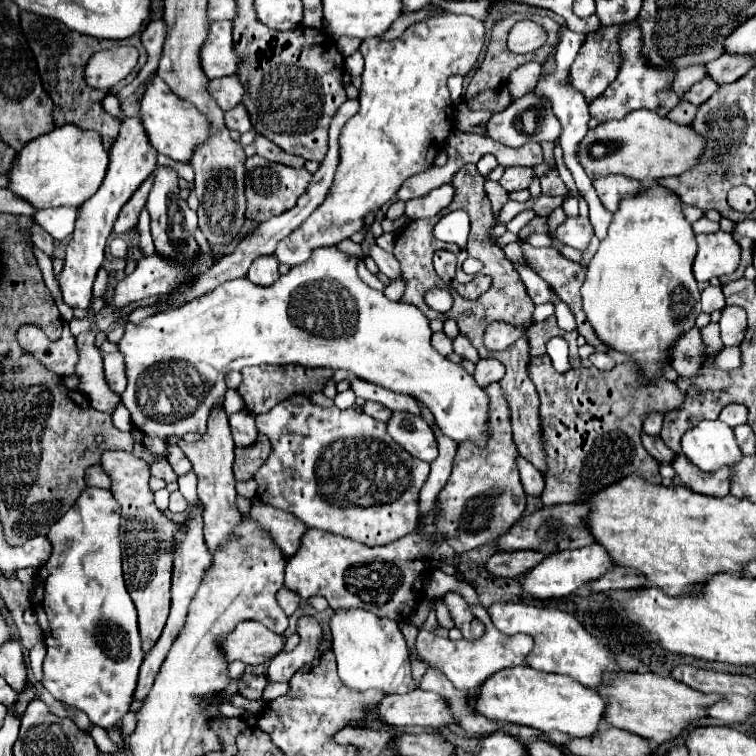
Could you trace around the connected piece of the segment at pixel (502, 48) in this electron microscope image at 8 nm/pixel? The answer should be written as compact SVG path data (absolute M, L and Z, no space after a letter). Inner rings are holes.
M514 13L514 15L510 15L510 17L504 17L504 19L496 21L496 25L494 25L494 29L492 29L492 39L490 39L488 51L486 51L486 55L484 55L484 61L480 63L480 69L474 73L474 77L470 79L470 85L468 85L468 89L466 89L466 99L474 97L474 95L476 95L478 91L482 91L482 89L498 89L498 87L506 85L508 75L510 75L514 69L518 69L520 65L528 63L528 61L536 61L536 63L540 63L540 65L542 65L542 63L550 57L550 53L554 51L554 43L558 43L558 31L560 31L560 23L552 21L550 17L538 17L538 15L520 15L520 13ZM520 19L532 19L532 21L536 21L538 25L542 25L542 27L546 29L546 33L548 33L548 41L546 41L546 45L544 45L544 47L540 47L536 53L516 55L516 53L510 53L510 51L508 51L508 47L506 47L508 31L510 31L510 29L512 29L512 25L514 25L516 21L520 21Z

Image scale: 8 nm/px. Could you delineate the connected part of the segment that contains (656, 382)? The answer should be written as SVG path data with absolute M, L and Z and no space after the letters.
M542 355L536 359L532 357L528 363L528 375L540 395L540 415L542 415L542 427L546 437L548 473L546 473L546 487L540 497L544 507L562 505L562 503L578 503L586 495L598 493L628 475L640 475L642 479L656 485L662 483L662 477L658 471L660 465L642 447L640 425L648 413L652 411L664 413L672 405L676 407L682 401L682 393L678 391L674 381L668 381L664 377L648 379L640 371L636 361L616 365L612 371L598 371L596 367L586 367L582 369L582 373L580 369L570 369L566 375L560 375L554 371L548 355Z

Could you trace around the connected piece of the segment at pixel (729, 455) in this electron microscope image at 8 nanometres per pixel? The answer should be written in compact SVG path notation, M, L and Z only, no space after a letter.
M702 421L682 437L682 453L702 471L732 467L742 459L734 431L722 421Z

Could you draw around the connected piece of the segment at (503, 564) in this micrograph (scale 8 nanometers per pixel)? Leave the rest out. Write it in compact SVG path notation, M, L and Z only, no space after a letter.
M500 551L488 559L486 569L498 577L522 577L546 557L540 551Z

